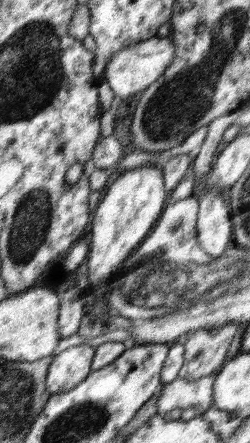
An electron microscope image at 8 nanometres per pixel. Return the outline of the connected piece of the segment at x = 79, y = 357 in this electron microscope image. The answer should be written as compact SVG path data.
M79 344L54 356L46 378L50 395L69 391L89 376L95 350L89 344Z

